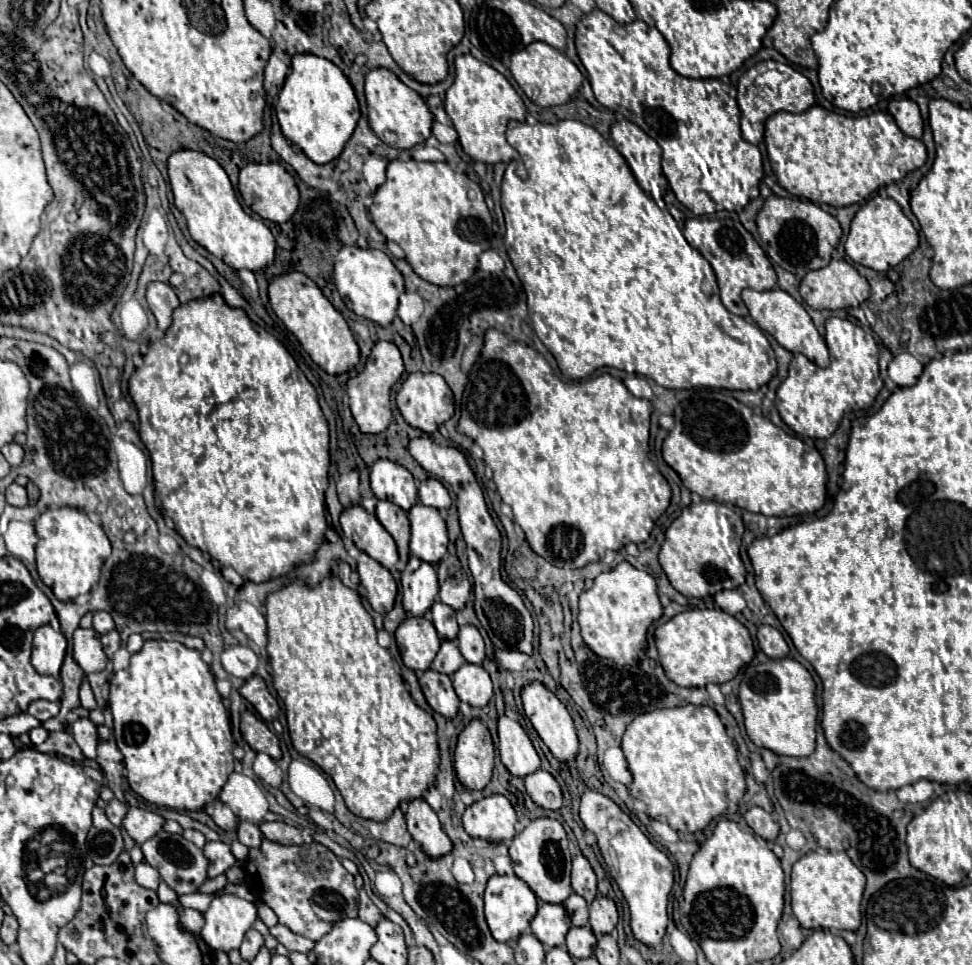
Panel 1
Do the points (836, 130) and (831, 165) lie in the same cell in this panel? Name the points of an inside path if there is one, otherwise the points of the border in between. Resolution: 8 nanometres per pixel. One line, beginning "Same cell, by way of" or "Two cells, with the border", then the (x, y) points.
Same cell, by way of (832, 148)

